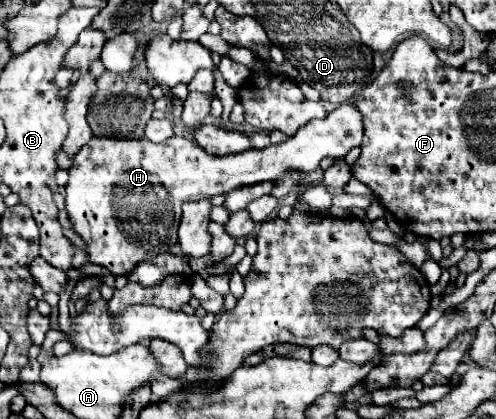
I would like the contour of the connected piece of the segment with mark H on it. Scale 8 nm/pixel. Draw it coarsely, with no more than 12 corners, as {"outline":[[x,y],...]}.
{"outline":[[353,104],[289,140],[211,156],[93,136],[65,204],[89,260],[127,274],[181,206],[313,172],[361,146]]}

